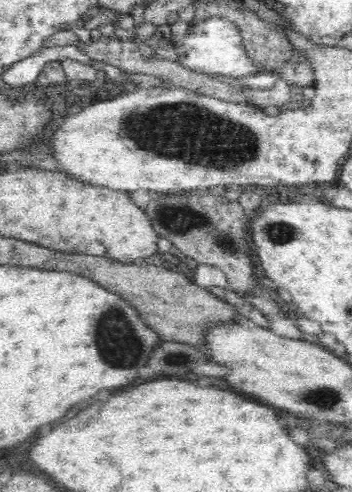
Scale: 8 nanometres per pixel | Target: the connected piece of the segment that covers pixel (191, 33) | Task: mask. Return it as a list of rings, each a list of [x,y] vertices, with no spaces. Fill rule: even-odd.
[[[208,17],[197,24],[183,27],[184,36],[180,46],[175,47],[179,63],[186,69],[196,73],[208,74],[214,77],[216,74],[228,80],[241,78],[247,75],[262,73],[260,66],[254,64],[254,60],[246,54],[244,40],[240,36],[240,28],[228,18]]]

